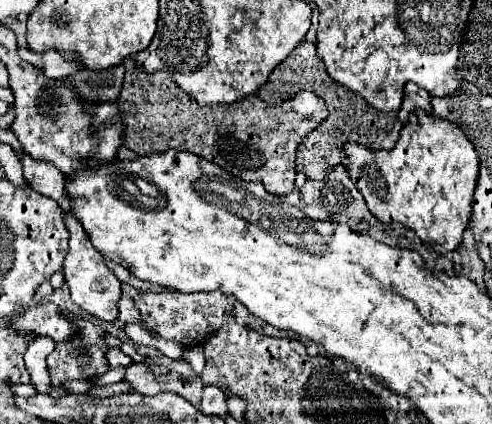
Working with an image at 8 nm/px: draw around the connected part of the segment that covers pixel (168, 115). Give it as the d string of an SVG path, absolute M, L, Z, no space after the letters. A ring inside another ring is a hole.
M126 58L124 66L126 78L116 104L126 124L126 148L134 150L138 156L164 152L168 148L192 152L244 182L260 182L276 196L284 196L296 188L296 150L300 140L328 116L320 96L302 90L278 106L268 106L252 94L236 104L200 108L182 88L178 88L168 72L148 74L132 58Z

